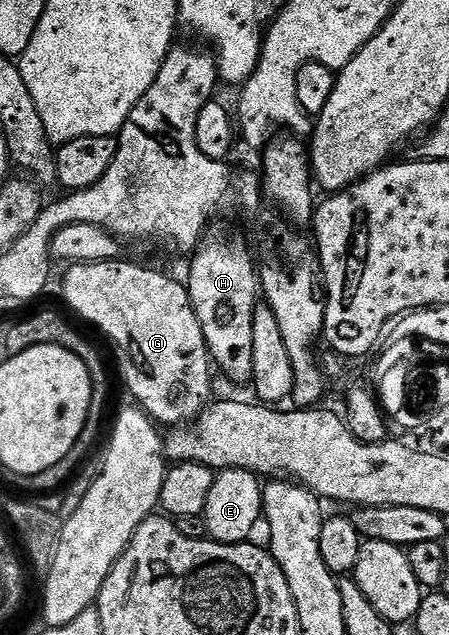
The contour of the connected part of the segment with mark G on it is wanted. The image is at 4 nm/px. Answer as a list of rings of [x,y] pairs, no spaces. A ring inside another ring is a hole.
[[[121,261],[70,265],[65,274],[65,302],[79,317],[98,326],[117,345],[121,378],[125,381],[126,388],[137,397],[136,405],[140,409],[165,428],[192,423],[210,405],[209,393],[213,390],[215,370],[211,365],[209,346],[193,311],[186,283],[176,282],[157,270]]]

